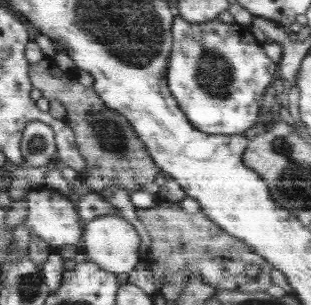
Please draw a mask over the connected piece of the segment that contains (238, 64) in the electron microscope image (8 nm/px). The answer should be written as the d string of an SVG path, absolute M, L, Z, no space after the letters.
M177 18L173 35L167 85L193 127L209 135L233 135L253 127L261 97L271 85L277 65L263 53L251 28L235 21L197 23Z

